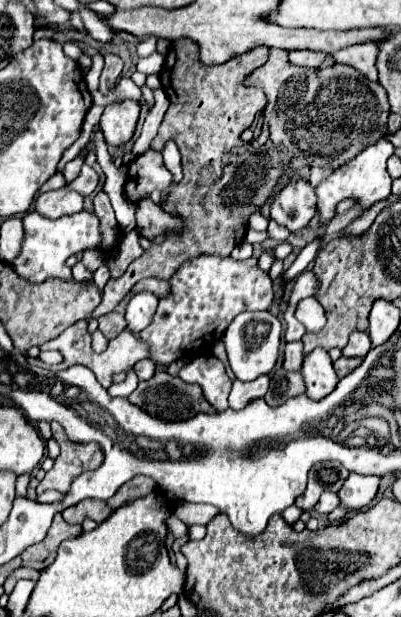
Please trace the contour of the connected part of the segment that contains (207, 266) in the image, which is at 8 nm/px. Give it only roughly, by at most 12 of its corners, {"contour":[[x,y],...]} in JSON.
{"contour":[[199,256],[139,334],[161,366],[275,302],[257,258]]}

